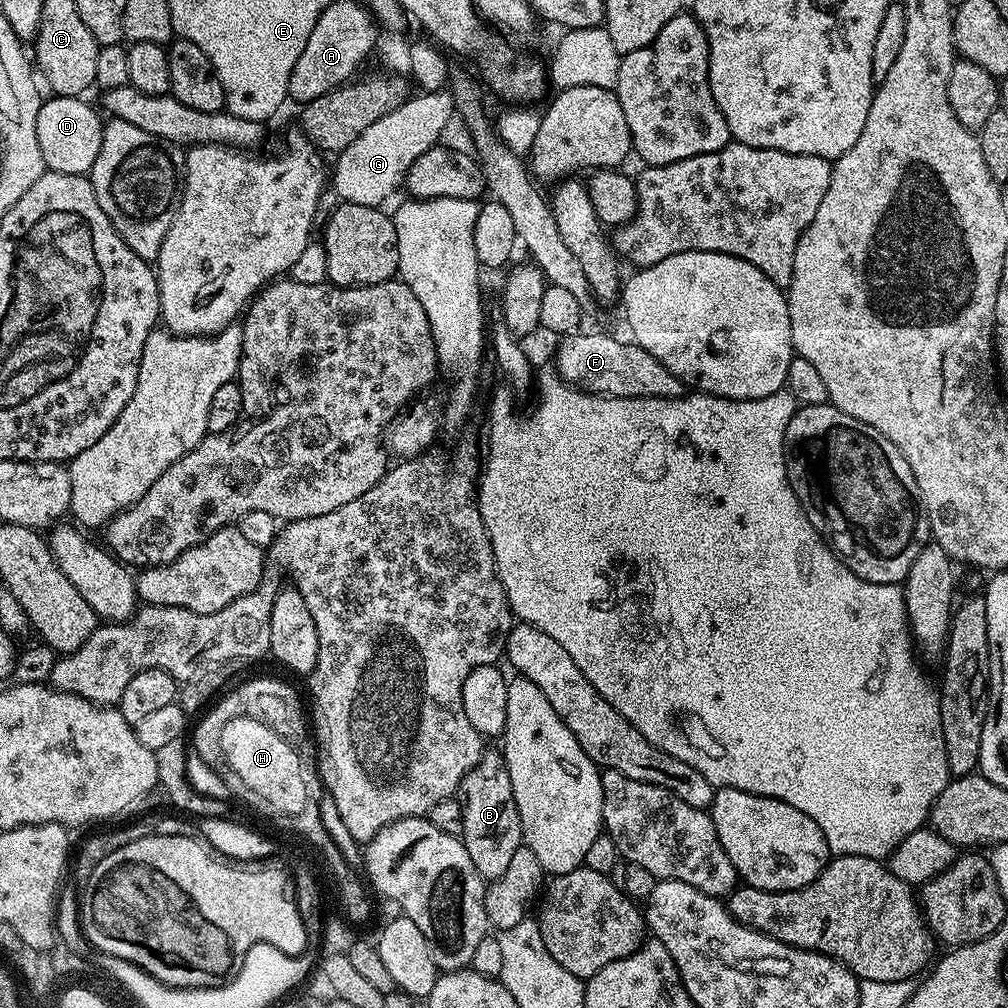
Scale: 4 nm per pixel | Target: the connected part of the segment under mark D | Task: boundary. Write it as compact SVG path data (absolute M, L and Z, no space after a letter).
M53 95L51 99L45 99L38 110L38 150L42 150L45 169L75 176L91 173L94 158L102 150L105 121L100 120L101 113L78 96Z

